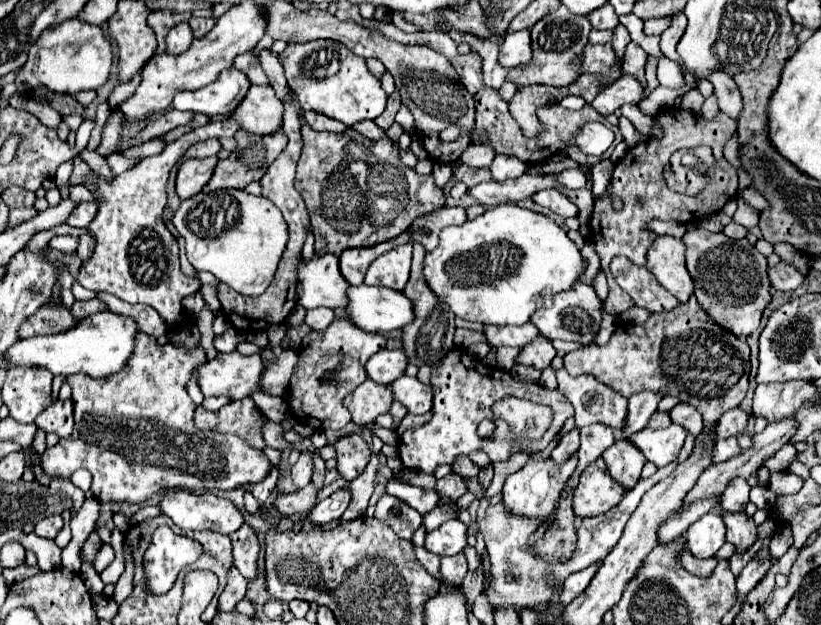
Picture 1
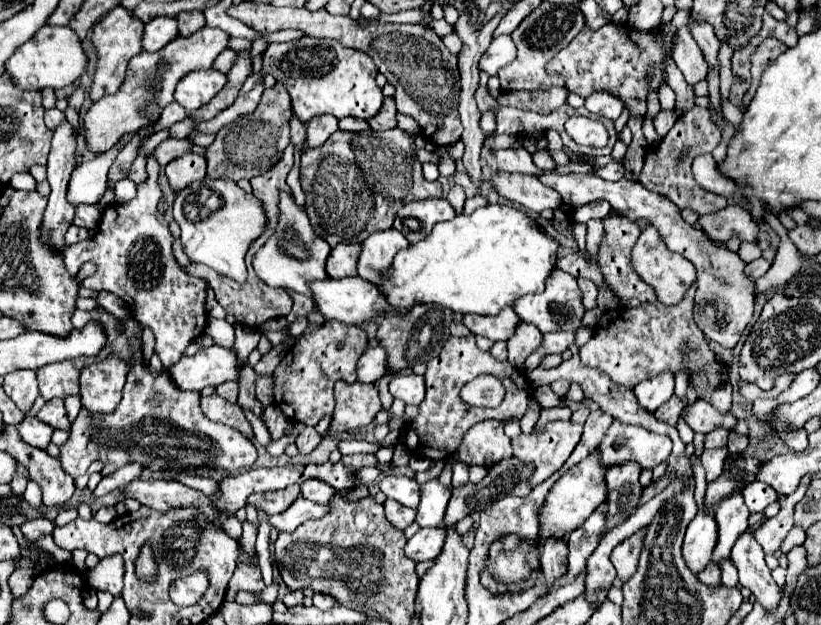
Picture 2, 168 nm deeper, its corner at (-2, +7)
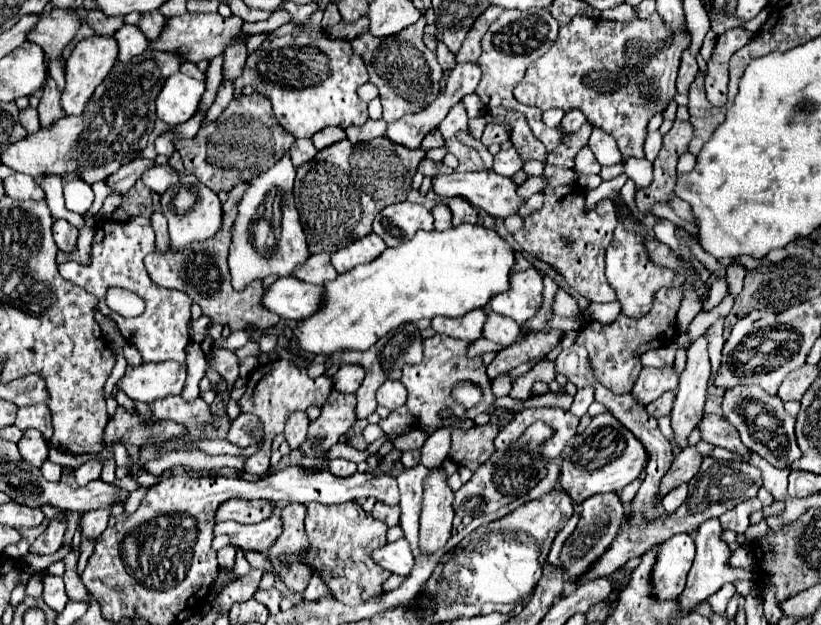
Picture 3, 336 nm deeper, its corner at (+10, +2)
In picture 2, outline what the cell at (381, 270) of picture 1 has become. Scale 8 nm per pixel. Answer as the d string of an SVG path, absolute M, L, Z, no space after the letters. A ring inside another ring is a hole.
M397 229L373 233L373 237L367 237L363 241L363 251L357 265L359 275L373 283L383 281L383 277L393 267L393 257L407 247L409 241Z

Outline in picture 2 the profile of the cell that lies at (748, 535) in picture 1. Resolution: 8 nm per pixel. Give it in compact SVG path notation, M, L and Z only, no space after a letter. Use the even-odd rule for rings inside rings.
M749 529L735 541L731 549L731 561L739 571L739 583L749 587L761 605L775 609L781 599L779 585L773 581L771 569L765 565L763 549Z

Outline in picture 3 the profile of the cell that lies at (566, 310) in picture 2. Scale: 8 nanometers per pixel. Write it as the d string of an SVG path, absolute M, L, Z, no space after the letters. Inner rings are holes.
M527 268L523 272L513 272L509 278L509 290L493 296L489 300L489 306L503 314L513 318L517 324L523 324L529 320L541 306L543 294L543 278L537 270Z

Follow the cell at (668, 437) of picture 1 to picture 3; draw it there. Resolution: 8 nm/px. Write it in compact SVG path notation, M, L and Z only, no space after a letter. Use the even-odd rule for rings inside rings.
M603 412L595 416L591 424L583 430L583 434L575 436L565 448L557 488L569 494L573 504L581 504L593 494L619 492L623 486L639 478L645 464L647 454L641 442L637 442L631 430L625 430L625 426L617 422L617 418L613 418L609 412Z

